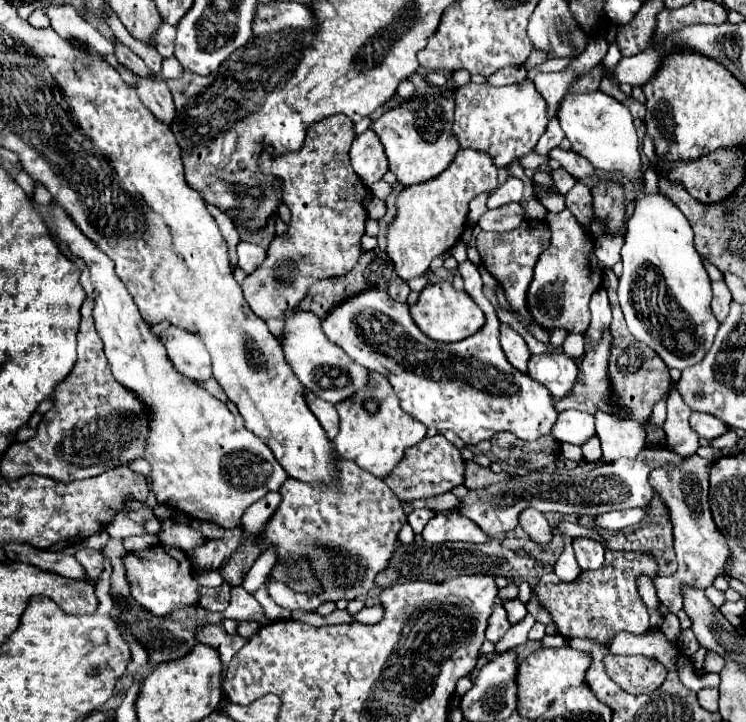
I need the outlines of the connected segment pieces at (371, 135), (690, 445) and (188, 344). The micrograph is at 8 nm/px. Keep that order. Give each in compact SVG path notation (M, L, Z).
M366 129L352 141L348 155L356 175L362 179L366 187L380 181L382 175L388 171L384 147L380 147L380 141L376 139L376 133L372 129Z
M670 389L668 399L668 419L664 423L666 443L672 447L672 451L678 451L678 455L690 457L698 449L698 435L688 427L688 415L692 409L684 403L680 393L676 389Z
M170 327L162 335L162 341L166 343L166 349L176 349L174 365L182 375L188 375L194 381L208 381L212 377L210 355L198 335L178 329L178 327Z

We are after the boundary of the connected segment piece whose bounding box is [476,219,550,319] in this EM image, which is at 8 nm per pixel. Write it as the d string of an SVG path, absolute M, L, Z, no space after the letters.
M526 219L516 231L508 231L508 233L480 231L476 237L476 249L482 257L484 267L504 287L506 299L512 305L512 309L520 311L526 319L528 319L528 313L524 309L524 299L526 299L528 283L532 281L532 267L536 265L536 259L548 245L550 245L550 229L546 221L540 221L540 219Z

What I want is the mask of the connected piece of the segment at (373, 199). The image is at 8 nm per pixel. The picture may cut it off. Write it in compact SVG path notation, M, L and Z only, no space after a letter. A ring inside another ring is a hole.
M368 195L368 199L364 201L364 207L368 211L368 217L370 219L380 219L384 213L386 213L386 207L384 207L384 201L378 199L376 195Z

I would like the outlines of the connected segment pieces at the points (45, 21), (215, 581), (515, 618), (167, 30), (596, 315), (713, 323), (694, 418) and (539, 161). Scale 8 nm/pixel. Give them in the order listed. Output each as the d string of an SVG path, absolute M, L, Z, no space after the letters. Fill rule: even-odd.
M36 9L29 16L28 22L33 27L48 27L48 25L50 25L50 19L48 19L48 15L44 13L44 9Z
M204 571L204 573L198 573L198 581L204 585L204 587L220 587L224 583L222 575L218 571Z
M510 599L510 601L506 601L504 603L504 607L506 607L506 611L508 611L508 621L510 621L510 625L516 625L518 621L522 621L524 617L526 617L526 605L520 601L520 599Z
M160 23L156 33L150 37L150 45L162 55L162 57L172 57L174 53L174 39L176 39L176 27L168 23Z
M598 289L592 295L590 311L592 311L592 323L586 331L586 335L590 339L600 339L600 331L604 327L608 327L610 321L612 321L612 311L610 311L610 303L608 303L608 297L606 297L606 289Z
M644 181L638 183L638 201L634 215L628 221L628 233L622 247L624 273L618 285L618 303L630 333L638 341L652 347L670 369L684 371L686 367L692 367L704 359L718 329L718 321L710 309L710 279L698 251L694 249L694 233L684 213L662 195L642 195L642 185Z
M692 413L690 415L690 427L706 439L714 439L726 433L726 425L720 423L720 419L716 419L714 415L706 415L706 413Z
M530 152L520 159L520 164L524 169L528 169L528 168L536 169L548 160L549 160L548 156L544 157L538 155L537 153Z

